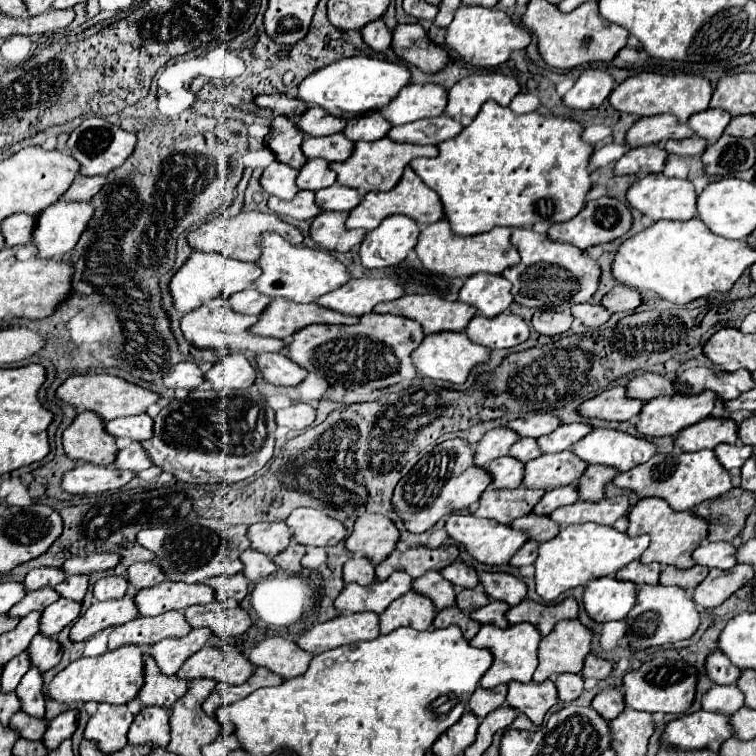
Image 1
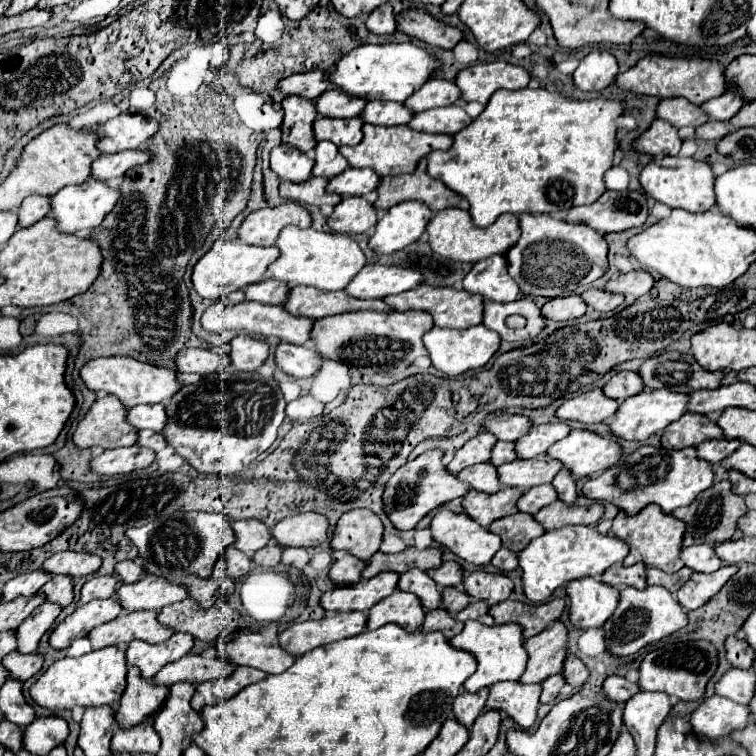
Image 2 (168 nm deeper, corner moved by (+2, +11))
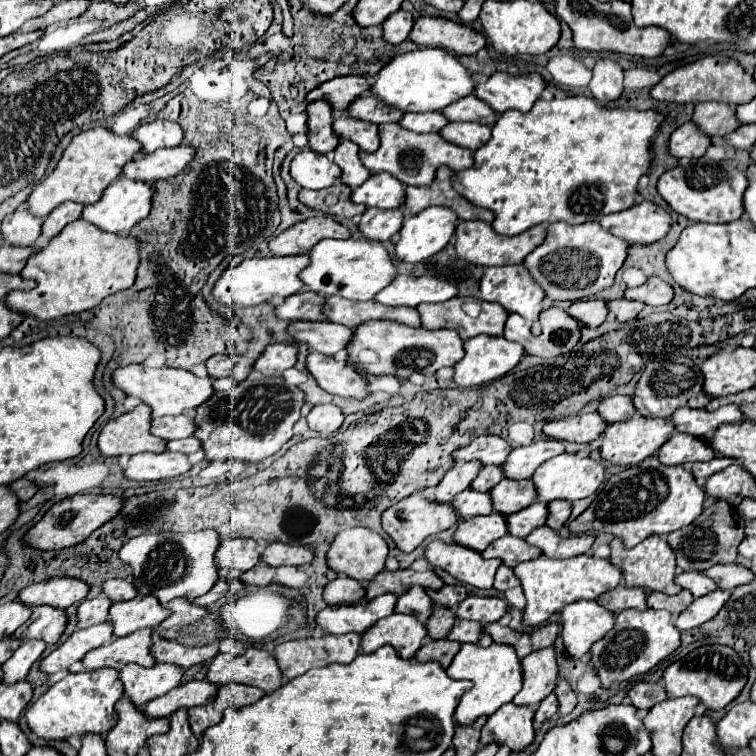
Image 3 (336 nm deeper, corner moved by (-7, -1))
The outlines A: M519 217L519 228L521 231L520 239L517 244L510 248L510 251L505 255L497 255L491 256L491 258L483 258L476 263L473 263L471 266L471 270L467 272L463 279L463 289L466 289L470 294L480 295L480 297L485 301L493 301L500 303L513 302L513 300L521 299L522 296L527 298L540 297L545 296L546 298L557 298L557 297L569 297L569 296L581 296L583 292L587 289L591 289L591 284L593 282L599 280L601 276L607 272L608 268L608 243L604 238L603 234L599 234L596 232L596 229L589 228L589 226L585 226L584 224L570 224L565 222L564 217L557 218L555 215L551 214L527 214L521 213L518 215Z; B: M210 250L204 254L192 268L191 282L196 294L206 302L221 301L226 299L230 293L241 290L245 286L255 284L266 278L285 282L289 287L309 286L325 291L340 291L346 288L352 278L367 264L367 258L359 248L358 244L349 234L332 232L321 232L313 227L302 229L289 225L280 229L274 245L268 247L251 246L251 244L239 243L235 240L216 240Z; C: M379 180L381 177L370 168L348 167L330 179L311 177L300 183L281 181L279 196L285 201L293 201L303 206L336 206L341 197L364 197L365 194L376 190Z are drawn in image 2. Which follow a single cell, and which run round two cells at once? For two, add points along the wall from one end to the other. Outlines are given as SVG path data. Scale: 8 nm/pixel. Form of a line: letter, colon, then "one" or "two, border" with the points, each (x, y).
A: two, border (505, 255), (507, 272), (517, 284), (522, 295)
B: two, border (273, 245), (278, 249), (278, 255), (267, 267), (266, 277)
C: two, border (328, 179), (324, 189), (327, 192), (336, 193), (341, 196)

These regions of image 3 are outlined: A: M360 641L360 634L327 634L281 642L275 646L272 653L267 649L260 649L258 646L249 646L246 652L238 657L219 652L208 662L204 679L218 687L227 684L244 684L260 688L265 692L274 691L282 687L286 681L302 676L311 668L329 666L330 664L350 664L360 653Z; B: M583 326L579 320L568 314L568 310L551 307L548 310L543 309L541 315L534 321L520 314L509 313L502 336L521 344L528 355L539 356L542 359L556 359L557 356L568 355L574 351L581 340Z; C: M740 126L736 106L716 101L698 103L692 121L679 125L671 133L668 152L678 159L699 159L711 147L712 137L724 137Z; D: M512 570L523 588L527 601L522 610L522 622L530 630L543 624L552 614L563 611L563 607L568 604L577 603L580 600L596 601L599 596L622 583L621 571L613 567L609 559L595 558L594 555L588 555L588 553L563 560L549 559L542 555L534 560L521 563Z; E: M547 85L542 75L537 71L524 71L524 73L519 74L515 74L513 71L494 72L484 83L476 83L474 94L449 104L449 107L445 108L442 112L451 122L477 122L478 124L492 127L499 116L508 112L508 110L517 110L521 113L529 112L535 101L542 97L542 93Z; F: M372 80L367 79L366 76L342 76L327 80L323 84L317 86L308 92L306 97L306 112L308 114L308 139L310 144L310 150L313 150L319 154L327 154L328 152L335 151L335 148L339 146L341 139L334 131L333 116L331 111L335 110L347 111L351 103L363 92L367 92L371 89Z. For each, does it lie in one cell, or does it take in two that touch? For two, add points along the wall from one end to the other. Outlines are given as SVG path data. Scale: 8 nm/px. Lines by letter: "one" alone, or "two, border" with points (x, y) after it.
A: two, border (273, 652), (273, 657), (280, 670), (281, 677), (285, 681)
B: one
C: two, border (691, 121), (701, 129), (711, 137)
D: one
E: two, border (473, 94), (486, 101), (500, 114)
F: two, border (309, 103), (322, 98), (333, 107)

